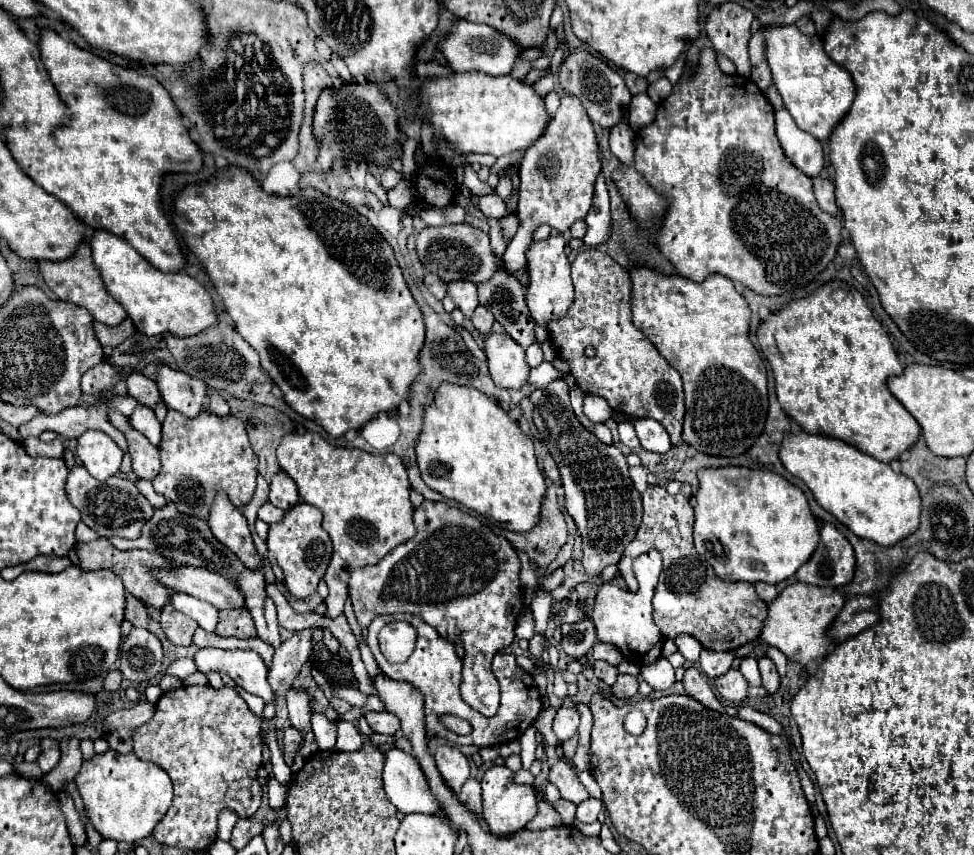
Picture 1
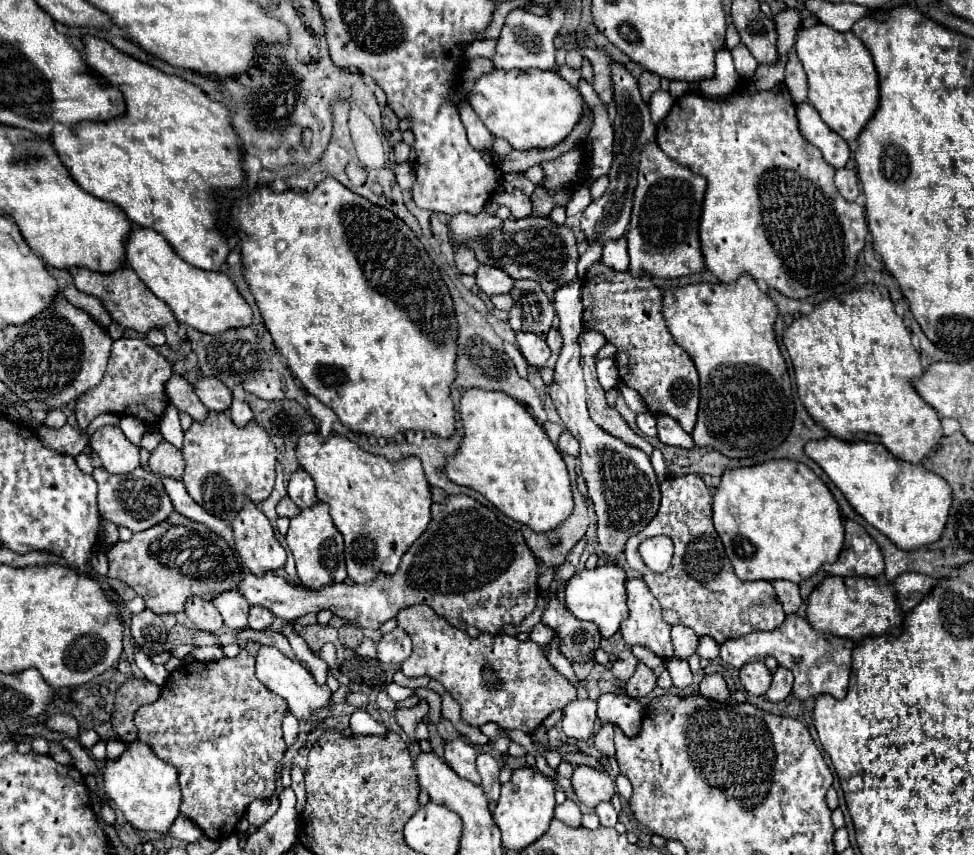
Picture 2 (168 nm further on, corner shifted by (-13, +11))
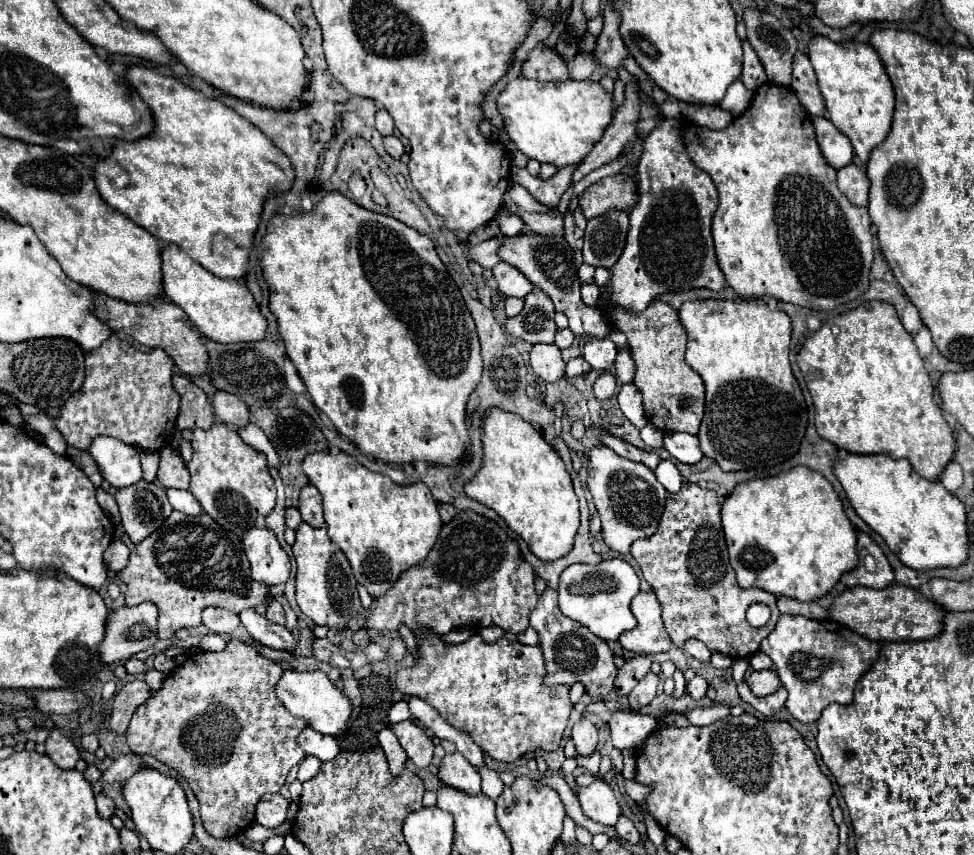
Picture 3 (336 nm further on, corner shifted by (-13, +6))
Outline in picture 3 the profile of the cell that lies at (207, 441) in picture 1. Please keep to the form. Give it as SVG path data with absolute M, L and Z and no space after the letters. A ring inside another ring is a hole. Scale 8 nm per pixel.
M214 423L208 431L194 429L194 455L188 463L188 491L198 499L202 509L224 529L244 533L254 527L256 519L266 517L276 503L276 487L270 477L270 467L264 453L246 445L234 429L224 423Z

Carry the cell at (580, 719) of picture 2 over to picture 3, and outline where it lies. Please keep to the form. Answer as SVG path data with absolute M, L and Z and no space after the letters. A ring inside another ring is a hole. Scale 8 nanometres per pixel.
M580 717L576 721L576 725L572 727L572 737L570 739L576 745L578 755L592 755L596 745L598 745L598 731L596 731L592 721L588 721L586 717Z

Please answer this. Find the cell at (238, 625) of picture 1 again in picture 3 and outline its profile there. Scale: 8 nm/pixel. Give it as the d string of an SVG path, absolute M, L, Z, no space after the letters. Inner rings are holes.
M270 599L270 603L266 605L266 617L268 617L268 621L278 623L278 625L284 625L284 623L286 623L286 619L284 619L284 609L282 609L282 605L280 605L278 601L274 601L274 599Z

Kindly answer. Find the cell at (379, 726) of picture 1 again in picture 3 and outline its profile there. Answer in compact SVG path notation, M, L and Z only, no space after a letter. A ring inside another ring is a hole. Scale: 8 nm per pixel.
M402 721L402 723L388 725L388 727L398 737L406 755L412 759L412 763L418 769L430 765L432 755L434 755L434 743L430 741L430 737L424 733L422 727L416 727L410 721Z

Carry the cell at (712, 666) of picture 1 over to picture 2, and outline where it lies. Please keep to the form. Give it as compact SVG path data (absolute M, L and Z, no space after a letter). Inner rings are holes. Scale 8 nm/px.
M788 614L786 620L768 632L752 632L742 636L740 640L728 640L728 644L720 646L720 658L724 664L734 668L742 668L756 656L774 656L780 666L792 670L794 674L794 688L792 694L804 702L814 700L822 694L830 694L838 700L846 696L850 668L852 668L852 650L854 642L850 638L834 636L828 632L816 632L808 620L800 614Z

